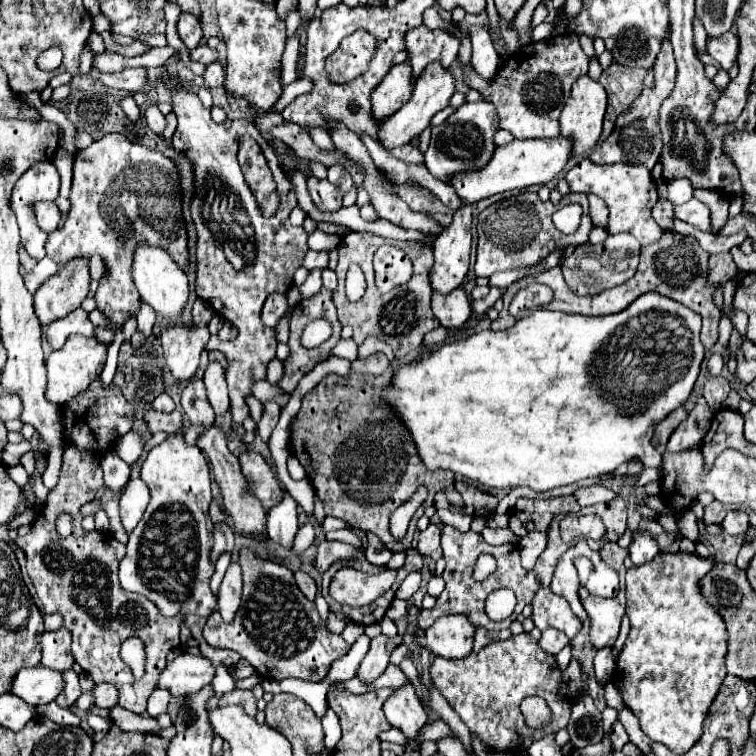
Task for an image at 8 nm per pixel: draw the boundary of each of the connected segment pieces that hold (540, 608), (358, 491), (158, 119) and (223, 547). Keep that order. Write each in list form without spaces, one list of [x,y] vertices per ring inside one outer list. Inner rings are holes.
[[[540,588],[536,592],[532,608],[534,608],[532,620],[538,630],[556,628],[564,632],[568,638],[574,638],[582,628],[580,618],[572,612],[568,602],[562,596],[554,594],[550,588]]]
[[[388,368],[382,376],[362,374],[362,372],[354,372],[354,370],[350,370],[350,374],[346,374],[346,376],[338,376],[338,374],[324,376],[320,380],[320,384],[314,390],[310,390],[302,400],[304,408],[300,410],[300,414],[296,416],[296,420],[292,424],[294,432],[290,438],[290,452],[296,458],[300,458],[302,462],[310,462],[310,470],[314,470],[314,472],[310,472],[310,482],[316,490],[316,496],[322,500],[328,516],[342,518],[358,530],[376,534],[380,538],[380,542],[392,552],[406,552],[412,544],[412,536],[416,532],[418,518],[424,514],[426,506],[432,506],[432,498],[438,490],[448,492],[448,502],[452,506],[462,508],[464,500],[454,490],[454,474],[452,472],[444,472],[444,470],[428,472],[424,468],[424,464],[420,464],[420,458],[416,456],[416,448],[412,444],[412,438],[408,436],[408,430],[404,428],[404,424],[398,424],[396,414],[388,406],[382,404],[380,392],[384,386],[390,384],[390,378],[392,378],[392,368]],[[418,486],[428,488],[428,498],[412,516],[406,540],[396,542],[396,540],[392,540],[392,536],[388,532],[390,514],[400,504],[410,500],[410,496],[416,492]]]
[[[148,104],[146,110],[144,110],[144,114],[146,114],[146,124],[148,124],[148,128],[150,128],[152,132],[160,134],[160,132],[164,130],[164,126],[166,126],[166,120],[164,120],[164,114],[158,110],[158,106],[156,106],[156,104]]]
[[[220,524],[220,526],[214,526],[214,546],[212,546],[212,564],[216,564],[216,560],[228,552],[228,554],[234,554],[236,546],[234,546],[234,540],[236,540],[236,534],[232,532],[232,528],[228,524]]]

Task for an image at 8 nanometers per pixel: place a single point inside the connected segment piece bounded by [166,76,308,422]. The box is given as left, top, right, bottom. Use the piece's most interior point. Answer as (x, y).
(241, 257)

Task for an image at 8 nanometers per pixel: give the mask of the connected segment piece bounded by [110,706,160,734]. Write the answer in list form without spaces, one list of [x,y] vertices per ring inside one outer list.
[[[122,706],[112,708],[110,714],[112,714],[114,724],[118,724],[120,728],[124,728],[126,732],[150,732],[150,734],[158,734],[160,732],[158,722],[154,718],[150,718],[150,716],[144,718],[140,714],[124,710]]]

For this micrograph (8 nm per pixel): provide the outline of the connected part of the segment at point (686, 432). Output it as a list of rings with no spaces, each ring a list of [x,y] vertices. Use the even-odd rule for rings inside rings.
[[[700,398],[694,406],[694,410],[688,414],[688,418],[672,432],[666,450],[668,452],[684,452],[690,446],[702,442],[702,438],[706,436],[708,428],[710,428],[710,420],[712,420],[712,412],[706,404],[704,398]]]

